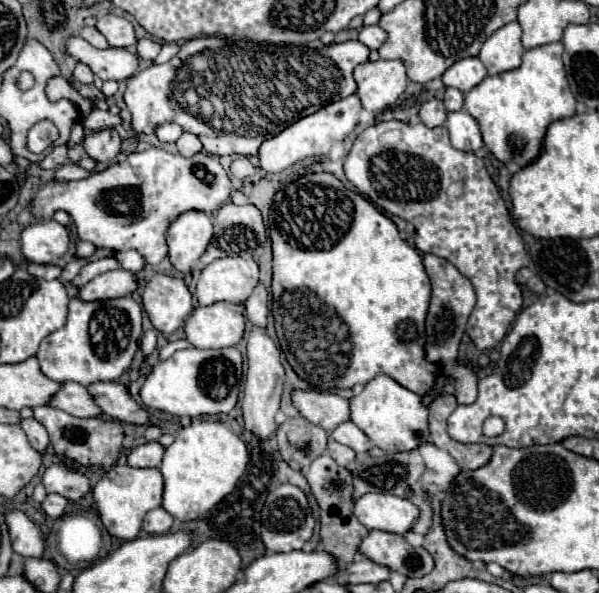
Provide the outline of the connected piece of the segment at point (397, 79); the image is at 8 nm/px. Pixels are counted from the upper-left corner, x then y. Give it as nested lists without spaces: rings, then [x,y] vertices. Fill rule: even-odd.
[[[376,60],[364,62],[354,68],[354,80],[358,84],[356,94],[368,112],[382,112],[392,106],[406,90],[408,76],[400,60]]]

